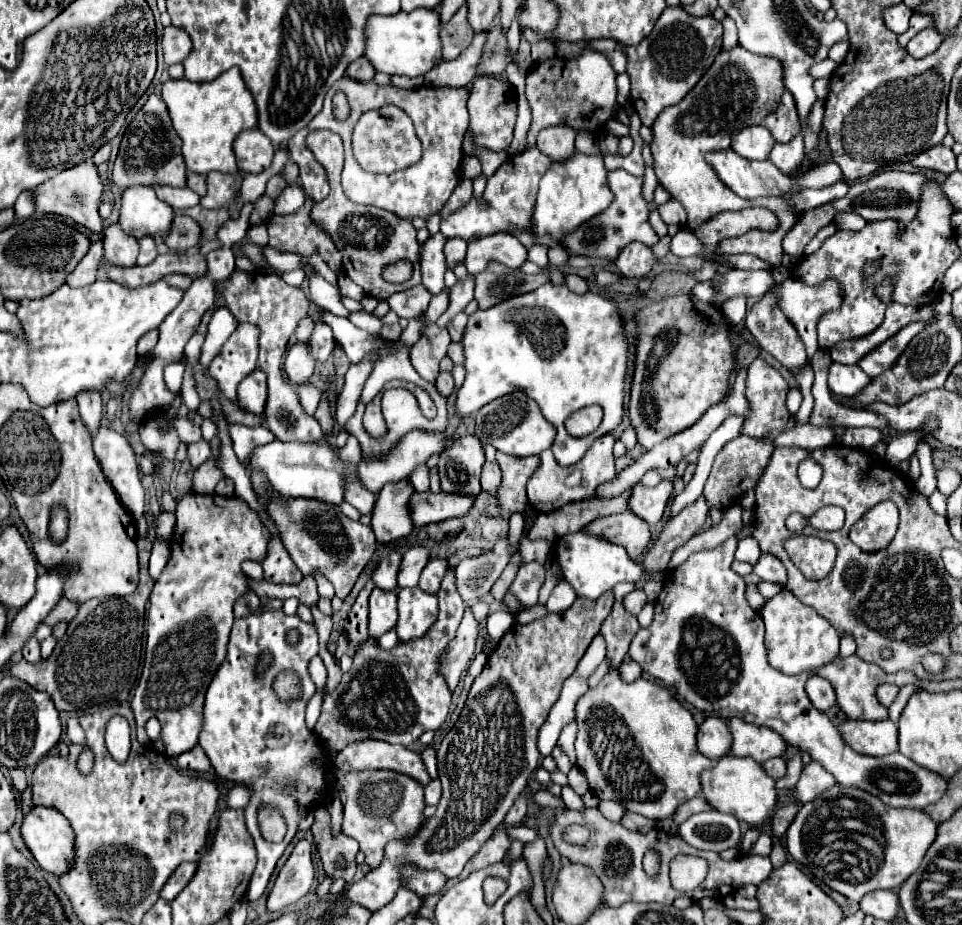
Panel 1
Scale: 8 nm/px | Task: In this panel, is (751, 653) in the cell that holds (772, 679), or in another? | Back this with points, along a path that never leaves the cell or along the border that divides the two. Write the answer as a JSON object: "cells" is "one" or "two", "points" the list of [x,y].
{"cells":"one","points":[[757,670]]}

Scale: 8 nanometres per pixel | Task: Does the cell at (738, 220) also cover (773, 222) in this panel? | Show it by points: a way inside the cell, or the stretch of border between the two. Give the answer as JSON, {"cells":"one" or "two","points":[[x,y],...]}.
{"cells":"one","points":[[755,212]]}

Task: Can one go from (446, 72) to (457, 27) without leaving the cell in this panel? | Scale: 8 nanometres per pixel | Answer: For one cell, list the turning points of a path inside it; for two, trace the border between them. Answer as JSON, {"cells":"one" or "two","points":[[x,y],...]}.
{"cells":"two","points":[[442,62],[456,59],[471,44],[474,34]]}

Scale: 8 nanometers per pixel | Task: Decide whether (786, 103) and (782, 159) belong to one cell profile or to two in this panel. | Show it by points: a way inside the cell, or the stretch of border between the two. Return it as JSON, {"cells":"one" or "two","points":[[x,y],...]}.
{"cells":"two","points":[[776,142],[788,143],[789,141],[792,141],[798,134],[800,134]]}

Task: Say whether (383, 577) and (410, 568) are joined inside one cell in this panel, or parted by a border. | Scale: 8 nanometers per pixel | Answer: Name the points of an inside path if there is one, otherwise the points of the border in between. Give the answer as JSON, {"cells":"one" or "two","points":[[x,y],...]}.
{"cells":"two","points":[[396,590],[396,582],[398,579],[397,575],[402,561],[402,554]]}

